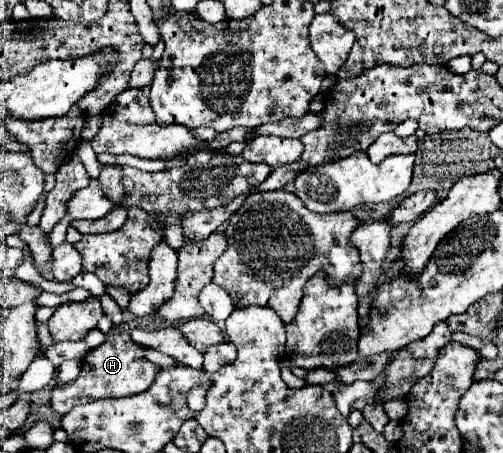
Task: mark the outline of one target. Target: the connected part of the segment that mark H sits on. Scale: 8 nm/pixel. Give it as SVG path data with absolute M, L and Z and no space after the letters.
M115 334L115 336L109 336L101 346L87 352L87 356L81 362L81 374L77 376L77 380L65 386L53 388L51 406L55 412L67 414L71 408L89 404L99 398L133 396L133 394L145 392L153 384L155 374L157 374L157 366L145 360L141 346L135 344L129 334Z

